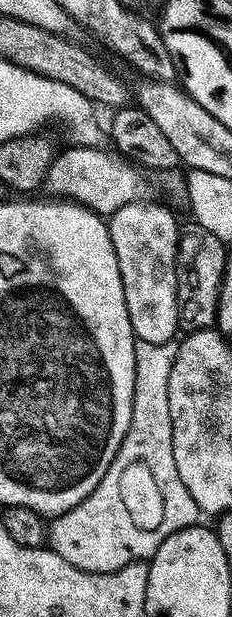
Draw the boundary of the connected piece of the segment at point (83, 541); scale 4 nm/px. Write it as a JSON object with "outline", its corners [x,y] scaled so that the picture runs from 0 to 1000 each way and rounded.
{"outline":[[[599,553],[586,558],[591,569],[591,614],[582,616],[582,645],[573,647],[573,679],[556,699],[539,705],[539,718],[522,718],[522,731],[504,731],[504,744],[470,757],[453,776],[435,776],[427,788],[401,796],[323,825],[297,827],[293,831],[263,838],[233,840],[211,851],[211,883],[233,895],[280,906],[315,919],[332,919],[358,929],[500,929],[560,916],[647,911],[651,904],[677,900],[677,893],[746,867],[763,867],[802,857],[836,857],[862,849],[866,833],[832,802],[815,802],[815,789],[780,783],[780,770],[763,765],[763,744],[746,744],[746,673],[728,673],[728,608],[746,608],[746,588],[763,588],[772,574],[772,559],[741,556],[733,559],[681,559],[677,556],[625,556]]]}

